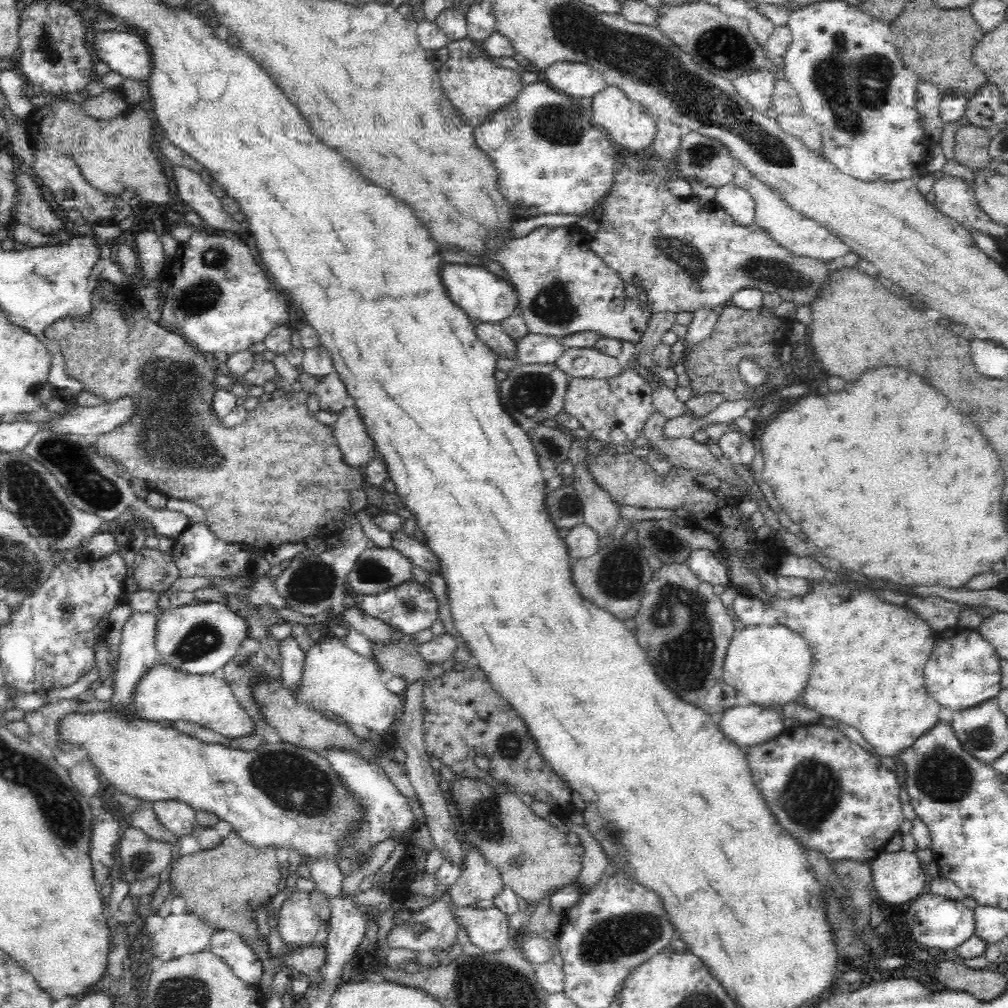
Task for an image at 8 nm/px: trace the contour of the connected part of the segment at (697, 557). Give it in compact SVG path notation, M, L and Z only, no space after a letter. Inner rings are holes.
M708 549L694 550L688 556L687 564L702 582L712 586L731 586L724 562L717 553Z

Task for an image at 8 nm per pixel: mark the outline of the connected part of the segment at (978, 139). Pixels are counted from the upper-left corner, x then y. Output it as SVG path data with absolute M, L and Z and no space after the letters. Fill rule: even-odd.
M973 125L959 126L954 138L954 160L974 171L992 167L992 158L989 155L991 138L984 128Z

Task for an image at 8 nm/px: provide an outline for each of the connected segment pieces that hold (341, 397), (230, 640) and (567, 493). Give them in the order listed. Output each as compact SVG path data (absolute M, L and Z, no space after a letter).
M336 372L319 379L315 394L320 399L322 410L340 413L346 408L355 407L353 399L348 396L344 383Z
M193 601L188 606L180 608L168 608L157 613L155 624L155 647L159 654L158 663L174 669L184 670L193 675L213 674L218 668L223 668L238 652L240 643L246 634L244 621L232 613L226 605L218 602Z
M573 485L557 488L546 496L546 511L557 528L572 527L582 524L584 505Z

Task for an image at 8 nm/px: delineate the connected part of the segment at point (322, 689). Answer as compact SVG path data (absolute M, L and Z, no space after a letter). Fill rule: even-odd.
M332 637L326 642L315 643L305 652L299 682L301 700L314 710L331 711L361 732L374 730L378 734L388 734L402 695L389 691L380 673L376 662L353 651L343 640Z

